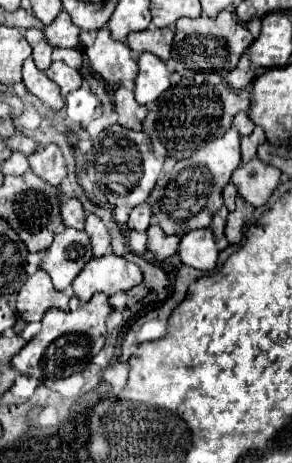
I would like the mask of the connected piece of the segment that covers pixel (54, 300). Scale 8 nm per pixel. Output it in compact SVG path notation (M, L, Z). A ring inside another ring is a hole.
M37 270L17 294L17 312L25 322L41 320L49 308L69 310L69 294L57 292L45 270Z

